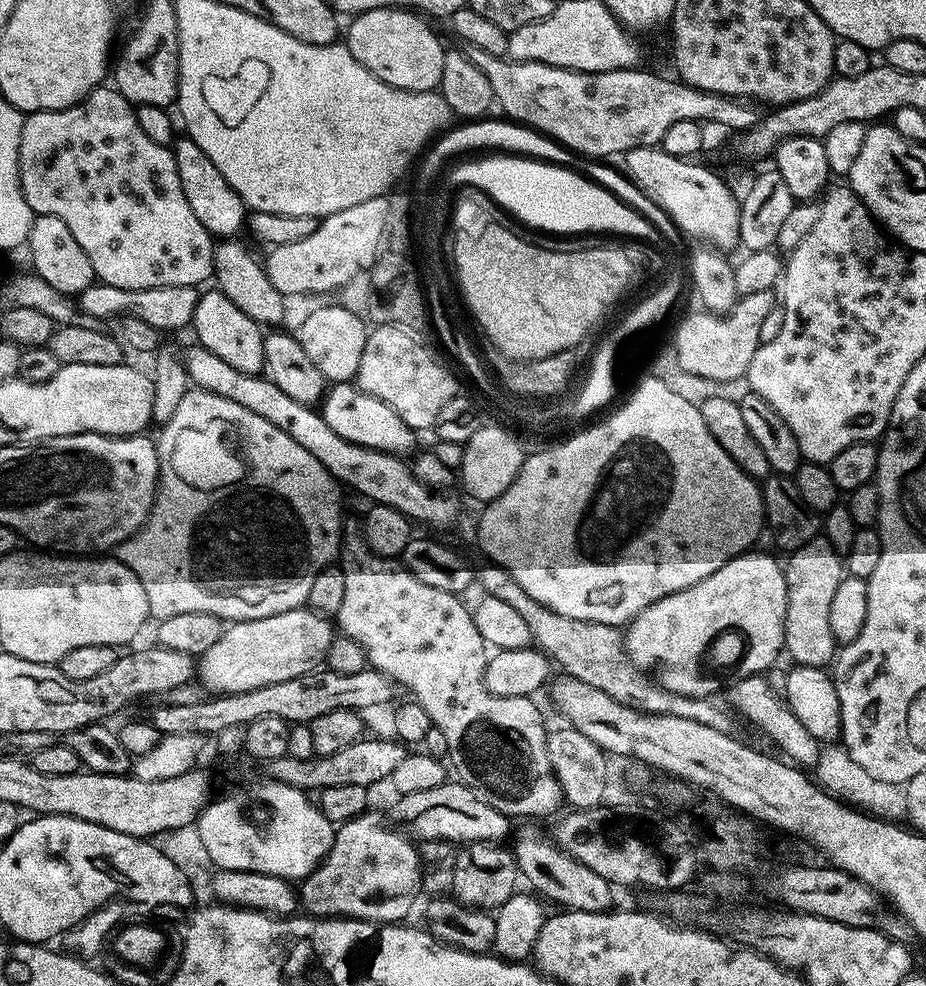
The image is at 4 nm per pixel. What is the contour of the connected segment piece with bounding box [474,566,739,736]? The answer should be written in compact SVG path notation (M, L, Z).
M487 567L475 573L475 587L480 587L479 591L483 595L507 602L526 621L532 635L532 644L543 652L561 673L578 678L588 686L594 686L596 690L602 690L602 694L610 694L610 698L631 708L638 708L655 716L690 718L690 722L714 726L714 730L727 736L736 736L739 733L735 720L737 717L731 711L726 712L716 703L718 701L702 696L674 694L658 686L652 677L637 670L628 656L628 651L624 649L624 638L617 625L566 618L566 614L558 614L542 606L542 602L534 602L534 598L530 598L530 594L526 594L526 590L522 590L522 586L518 586L518 582L514 582L514 578L504 568Z

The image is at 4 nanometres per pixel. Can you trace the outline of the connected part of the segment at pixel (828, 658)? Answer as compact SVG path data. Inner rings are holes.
M817 538L791 553L787 560L783 565L786 578L784 652L793 665L827 669L838 652L834 634L830 634L830 605L838 591L838 582L846 575L841 553L826 538Z

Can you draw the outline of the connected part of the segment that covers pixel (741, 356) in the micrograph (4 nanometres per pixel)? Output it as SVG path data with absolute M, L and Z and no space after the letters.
M771 290L739 297L732 312L727 315L713 315L709 311L697 310L689 320L682 321L676 328L674 349L682 370L721 382L731 382L739 376L741 379L748 371L750 358L754 358L754 354L760 349L762 321L777 304L777 293Z

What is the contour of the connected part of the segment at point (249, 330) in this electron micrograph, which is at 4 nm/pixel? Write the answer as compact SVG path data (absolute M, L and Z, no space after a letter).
M219 290L211 291L199 297L192 318L191 327L196 328L199 347L210 350L210 354L218 354L222 362L234 366L234 370L242 370L247 376L261 375L264 370L265 329L255 324L226 294Z

